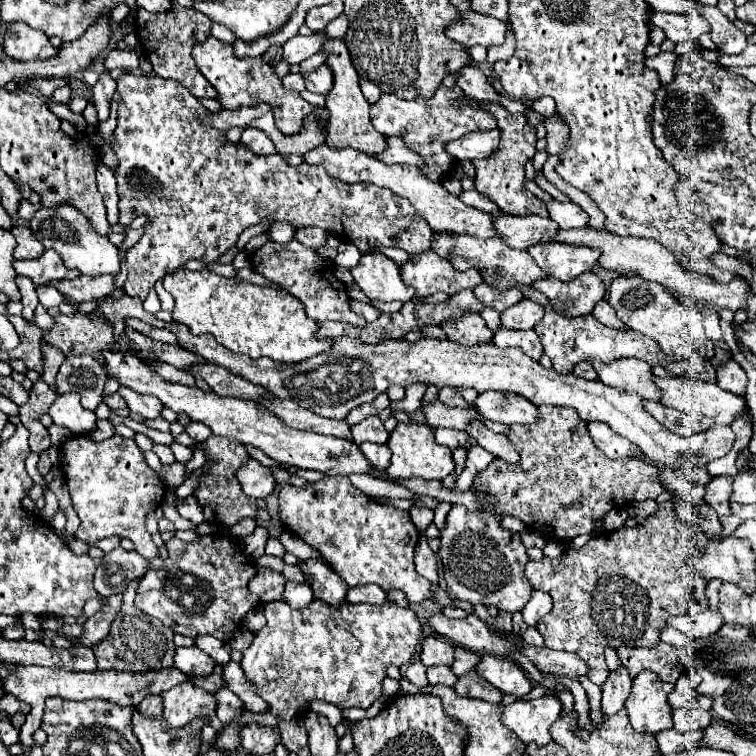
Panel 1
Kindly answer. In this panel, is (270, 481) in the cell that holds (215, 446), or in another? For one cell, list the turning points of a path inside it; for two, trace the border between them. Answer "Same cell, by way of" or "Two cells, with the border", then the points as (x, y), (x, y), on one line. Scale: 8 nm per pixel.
Two cells, with the border (251, 459), (248, 463), (245, 463), (244, 467), (238, 470), (237, 477), (243, 493), (250, 498), (256, 499)

